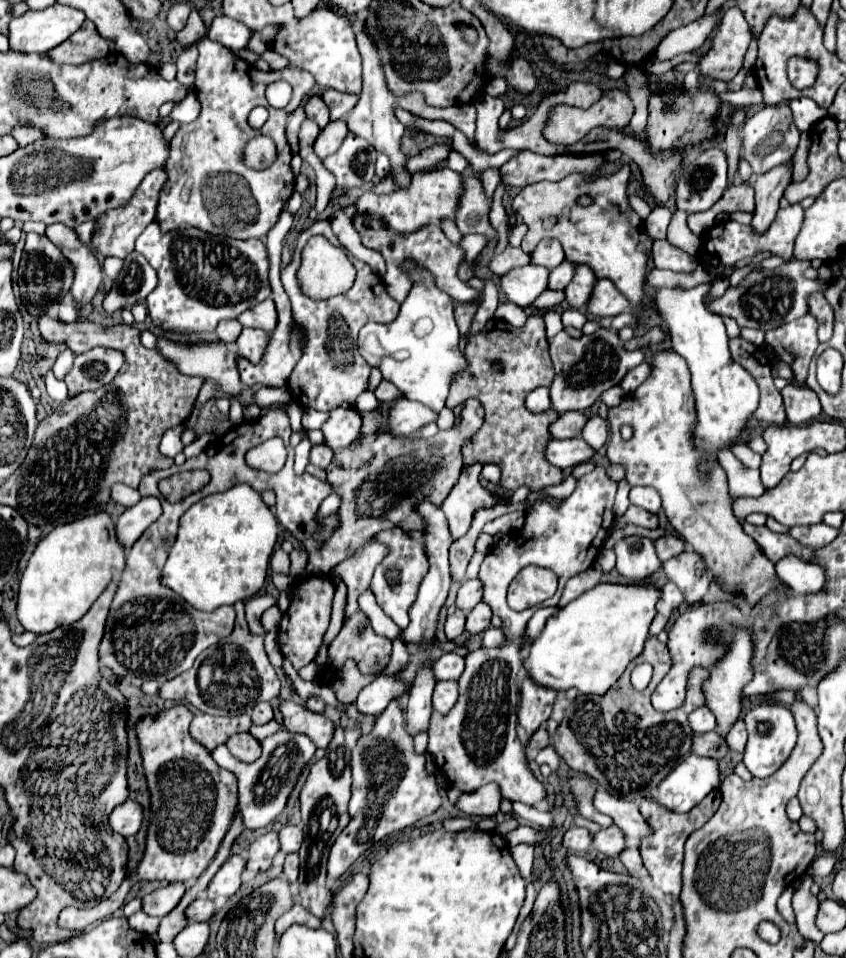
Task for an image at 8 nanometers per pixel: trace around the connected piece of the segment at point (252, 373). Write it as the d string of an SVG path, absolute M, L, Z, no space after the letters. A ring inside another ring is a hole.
M278 221L266 235L266 247L268 247L268 255L270 255L270 287L272 287L272 299L276 303L278 309L278 325L270 335L270 343L262 355L262 361L258 365L252 363L244 363L244 359L240 361L240 379L246 387L284 387L288 383L288 373L292 373L296 361L300 359L300 341L290 341L290 325L292 325L292 315L290 315L290 307L288 307L288 297L286 291L280 283L280 251L282 251L282 243L284 237L288 233L290 225L284 221Z

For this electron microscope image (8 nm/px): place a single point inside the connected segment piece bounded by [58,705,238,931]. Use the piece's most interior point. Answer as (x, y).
(193, 802)

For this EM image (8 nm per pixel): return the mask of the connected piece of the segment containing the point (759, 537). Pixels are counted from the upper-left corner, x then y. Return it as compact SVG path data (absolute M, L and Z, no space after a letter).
M744 523L744 533L750 535L756 545L762 549L762 553L772 561L772 563L778 563L784 555L788 553L794 553L796 557L800 557L802 561L810 561L814 559L814 549L808 549L808 547L800 547L800 543L796 543L796 539L788 537L786 533L774 533L770 531L766 525L762 527L756 527L756 525L750 525L750 523Z

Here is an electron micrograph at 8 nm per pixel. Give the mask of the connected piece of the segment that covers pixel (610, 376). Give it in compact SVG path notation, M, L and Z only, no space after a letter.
M602 327L592 335L584 335L582 339L572 339L568 337L568 333L560 331L552 339L548 339L548 343L550 357L556 369L556 377L550 387L550 397L552 409L558 413L586 411L606 389L616 387L630 369L644 361L642 350L632 353L624 349L622 341L618 339L618 333L608 327Z

